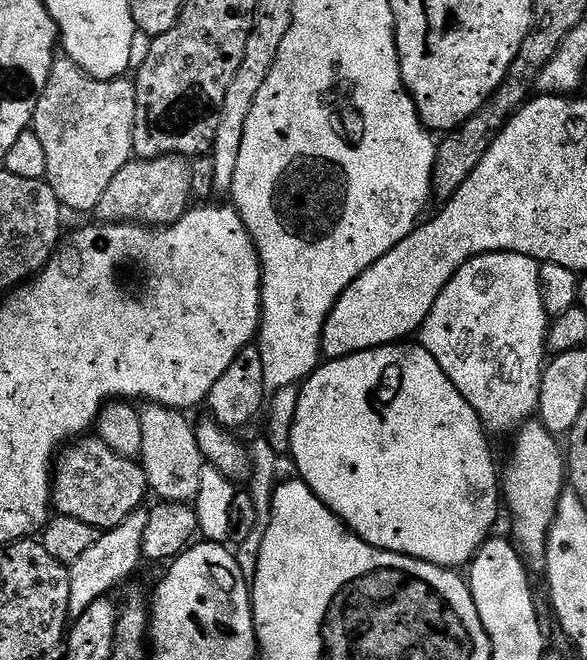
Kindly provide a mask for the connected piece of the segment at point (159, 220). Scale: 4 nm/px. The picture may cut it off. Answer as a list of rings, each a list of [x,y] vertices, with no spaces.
[[[163,156],[153,160],[134,158],[110,181],[94,213],[97,221],[106,224],[147,224],[167,226],[178,222],[193,199],[190,186],[192,165],[182,156]]]

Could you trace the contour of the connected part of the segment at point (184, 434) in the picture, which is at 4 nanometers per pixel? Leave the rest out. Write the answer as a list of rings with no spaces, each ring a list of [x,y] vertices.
[[[145,403],[140,408],[142,418],[142,450],[138,460],[144,465],[149,489],[157,492],[161,501],[170,504],[191,505],[201,492],[200,481],[206,465],[198,446],[193,421],[188,421],[183,411],[161,404]]]

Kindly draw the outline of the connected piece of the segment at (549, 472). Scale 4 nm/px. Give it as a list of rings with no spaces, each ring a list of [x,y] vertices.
[[[538,420],[527,421],[523,427],[515,433],[516,441],[512,444],[512,461],[508,469],[502,472],[502,500],[512,511],[516,519],[515,543],[518,545],[525,561],[536,563],[536,566],[543,565],[544,552],[548,549],[548,531],[552,525],[552,519],[556,513],[556,507],[560,501],[560,495],[566,491],[566,452],[561,441],[553,436],[550,430]]]

